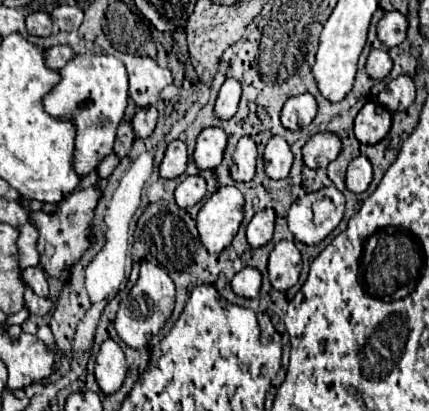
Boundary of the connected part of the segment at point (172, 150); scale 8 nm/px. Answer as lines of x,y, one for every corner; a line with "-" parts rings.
170,141
168,147
166,147
166,153
164,153
164,159
160,163
160,177
162,179
176,179
180,177
184,171
186,171
186,159
188,159
188,153
186,153
186,145
182,141

